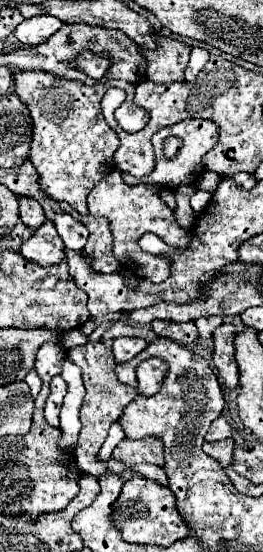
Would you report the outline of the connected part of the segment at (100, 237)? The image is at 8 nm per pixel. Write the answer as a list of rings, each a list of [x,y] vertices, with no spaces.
[[[60,203],[60,207],[62,211],[70,213],[76,221],[86,225],[90,237],[84,249],[84,257],[88,257],[88,263],[94,265],[94,271],[107,274],[120,270],[121,264],[112,254],[112,235],[106,219],[96,219],[92,215],[78,215],[68,203]]]

